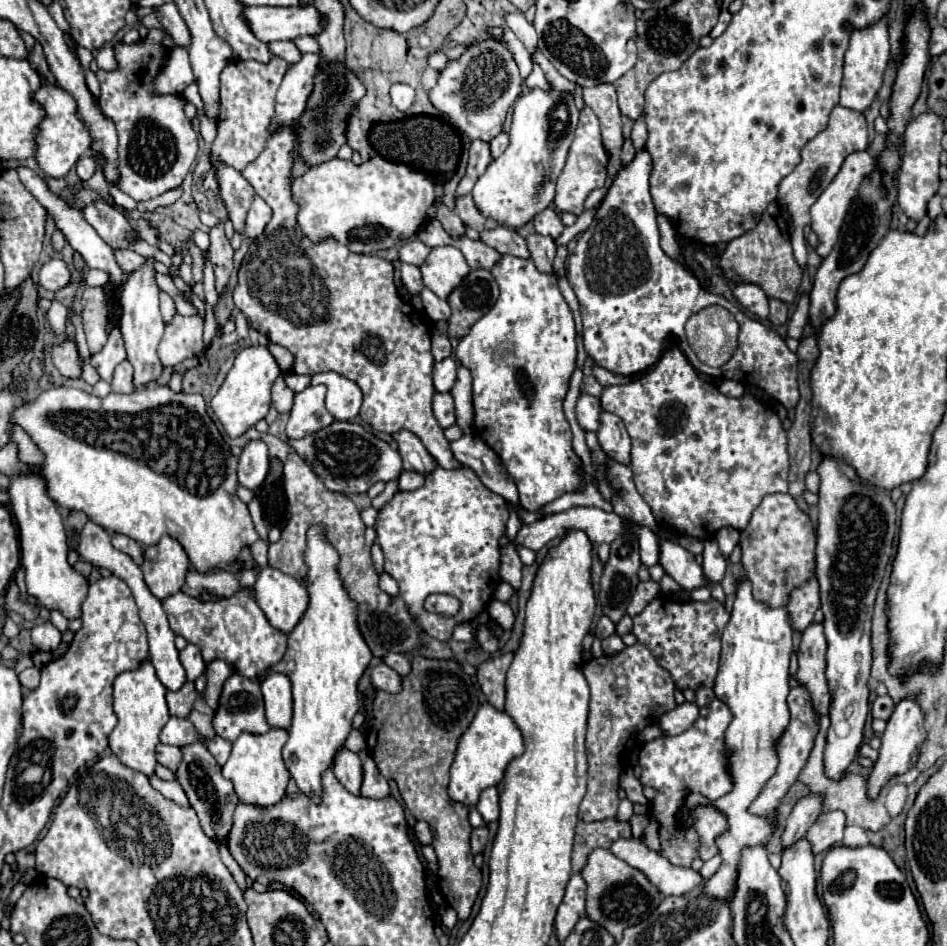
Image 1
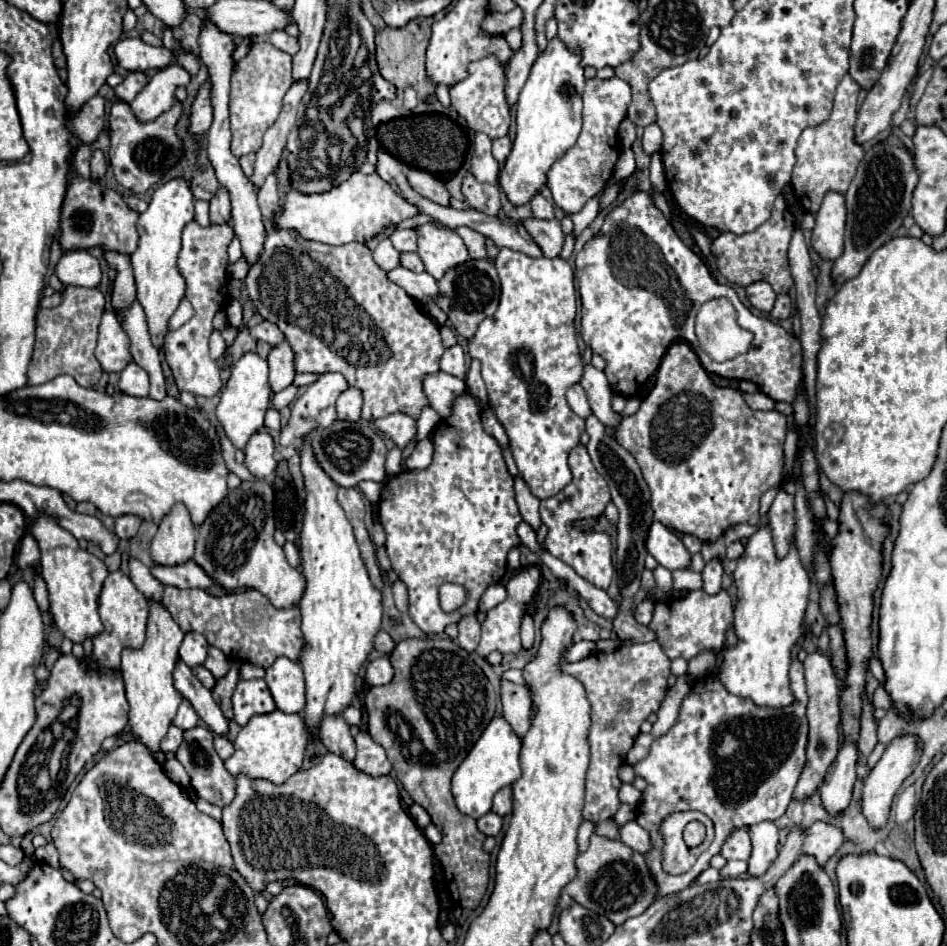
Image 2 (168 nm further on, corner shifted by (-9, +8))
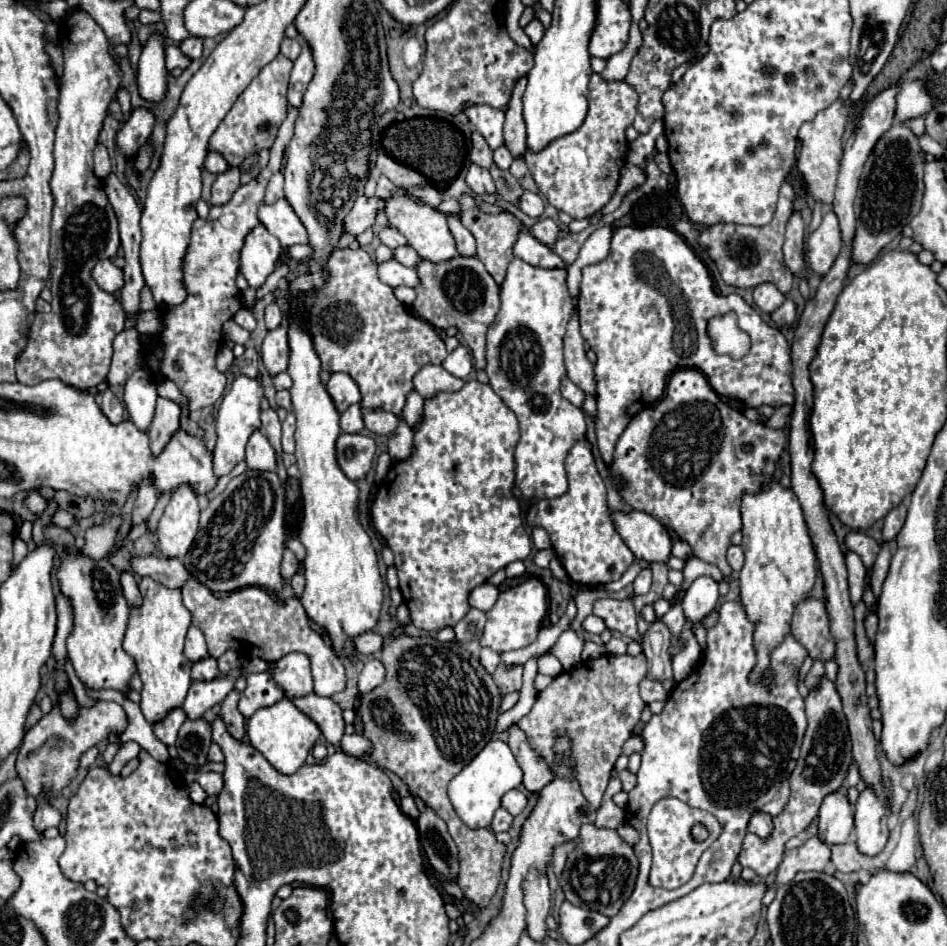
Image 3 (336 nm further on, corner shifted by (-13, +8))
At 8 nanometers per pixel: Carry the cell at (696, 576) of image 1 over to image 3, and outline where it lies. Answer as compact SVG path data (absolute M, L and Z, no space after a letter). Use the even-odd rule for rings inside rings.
M631 510L627 514L613 512L613 524L625 544L631 548L637 560L645 562L667 562L671 558L673 542L667 534L667 528L659 524L653 516Z

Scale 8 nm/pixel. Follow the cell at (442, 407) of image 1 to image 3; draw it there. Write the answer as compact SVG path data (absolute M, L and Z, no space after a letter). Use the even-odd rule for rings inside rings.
M429 364L415 374L413 384L415 384L415 392L419 392L423 398L431 398L437 396L439 392L457 392L463 388L465 382L461 378L455 378L441 366Z

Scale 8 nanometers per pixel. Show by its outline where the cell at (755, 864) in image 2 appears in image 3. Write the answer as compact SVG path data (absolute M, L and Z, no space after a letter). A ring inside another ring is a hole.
M755 812L747 830L753 832L753 834L757 834L759 838L767 840L767 836L771 836L771 832L773 832L773 818L767 816L767 814L763 814L763 812Z

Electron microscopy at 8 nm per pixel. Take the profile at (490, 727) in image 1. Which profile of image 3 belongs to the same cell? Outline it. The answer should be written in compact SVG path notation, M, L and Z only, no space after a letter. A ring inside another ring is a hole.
M491 740L487 746L449 782L449 798L453 802L455 812L469 828L487 828L495 810L499 808L499 800L505 792L519 788L523 780L523 770L519 768L515 754L509 744L503 740Z

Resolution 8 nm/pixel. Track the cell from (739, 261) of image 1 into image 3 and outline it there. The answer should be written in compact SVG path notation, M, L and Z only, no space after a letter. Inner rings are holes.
M785 182L781 186L781 196L777 204L775 218L767 226L737 226L737 224L715 224L709 230L701 232L699 244L709 252L715 260L721 278L737 288L755 288L763 282L775 284L783 294L791 290L793 274L783 262L783 240L785 240L785 226L793 214L793 188Z

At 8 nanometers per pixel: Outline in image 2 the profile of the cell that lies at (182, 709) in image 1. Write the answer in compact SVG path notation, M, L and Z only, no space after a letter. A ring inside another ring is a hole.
M195 666L193 668L193 674L199 678L199 682L205 686L205 688L213 688L215 686L215 678L213 678L213 674L205 668L205 666Z

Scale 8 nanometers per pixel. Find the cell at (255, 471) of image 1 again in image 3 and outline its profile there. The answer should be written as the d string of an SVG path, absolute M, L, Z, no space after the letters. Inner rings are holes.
M255 430L247 442L245 462L251 470L259 470L259 472L267 472L267 470L273 472L277 468L277 454L269 444L267 436L263 436L259 430Z

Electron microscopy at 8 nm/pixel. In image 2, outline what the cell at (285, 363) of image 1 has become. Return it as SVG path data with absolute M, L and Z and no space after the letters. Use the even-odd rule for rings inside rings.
M263 320L259 326L255 328L249 328L249 334L255 338L255 340L263 340L263 342L269 342L271 346L279 344L279 340L283 340L283 332L279 332L279 328L269 322L269 320Z

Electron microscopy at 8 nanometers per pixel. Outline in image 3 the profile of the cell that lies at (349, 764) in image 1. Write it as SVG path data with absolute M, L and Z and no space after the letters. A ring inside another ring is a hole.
M309 694L303 698L295 698L293 704L321 728L321 734L329 744L339 746L339 740L345 734L345 720L343 710L331 698Z

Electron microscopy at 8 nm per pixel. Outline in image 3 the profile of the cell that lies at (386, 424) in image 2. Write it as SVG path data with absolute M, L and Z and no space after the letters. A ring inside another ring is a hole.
M363 410L363 420L365 420L365 428L375 432L375 434L383 434L383 436L393 436L397 426L399 426L399 416L391 414L391 412L383 412L383 410L375 410L375 412L367 412Z

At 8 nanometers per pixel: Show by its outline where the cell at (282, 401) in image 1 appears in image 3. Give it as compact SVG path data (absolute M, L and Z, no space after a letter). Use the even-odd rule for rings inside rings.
M279 326L277 330L271 330L261 346L261 360L271 376L277 376L279 372L287 372L287 360L289 360L289 344L287 344L287 328Z

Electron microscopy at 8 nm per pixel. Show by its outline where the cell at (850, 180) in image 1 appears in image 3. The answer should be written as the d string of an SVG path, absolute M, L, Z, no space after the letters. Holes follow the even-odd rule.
M827 212L823 216L821 226L809 236L807 240L807 264L817 274L827 274L833 266L835 258L839 256L843 248L841 232L839 232L839 220L835 212Z

